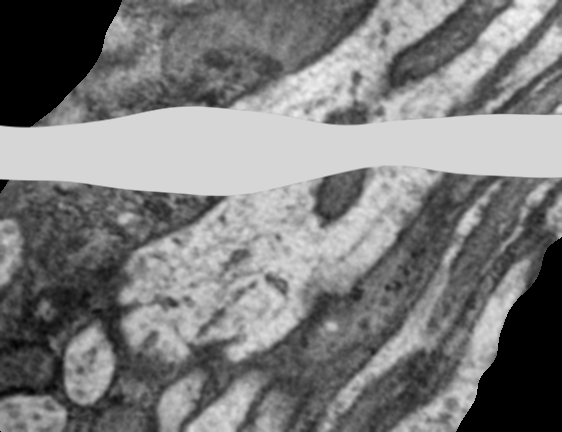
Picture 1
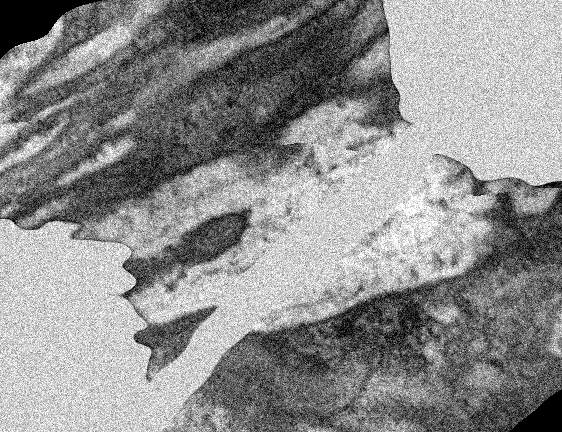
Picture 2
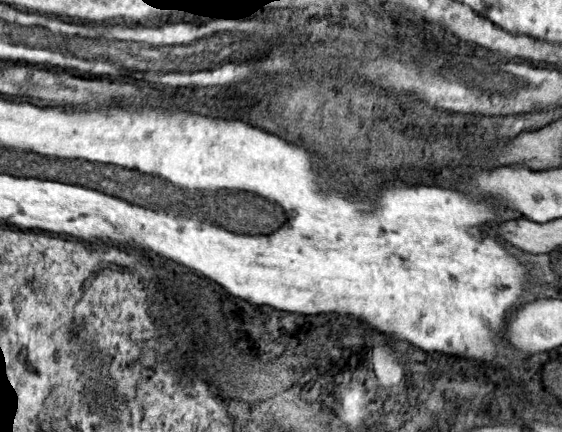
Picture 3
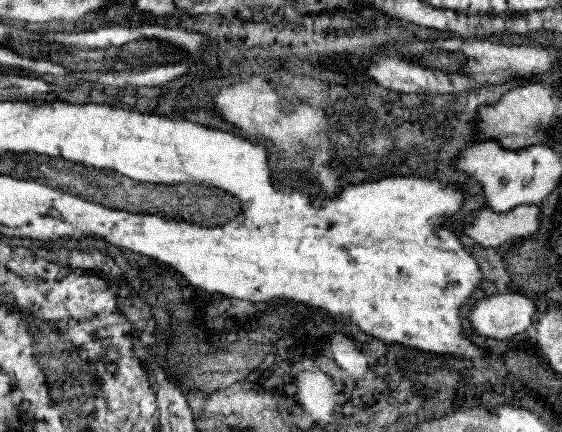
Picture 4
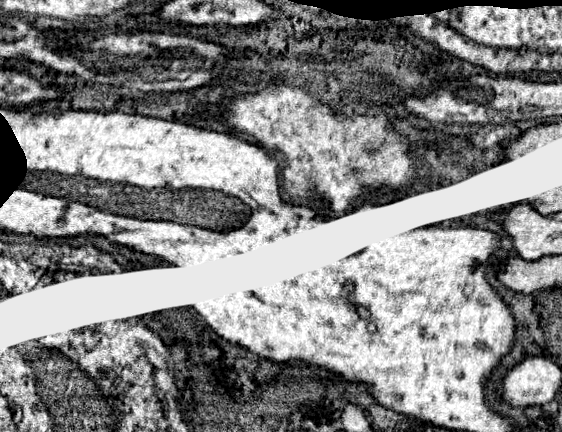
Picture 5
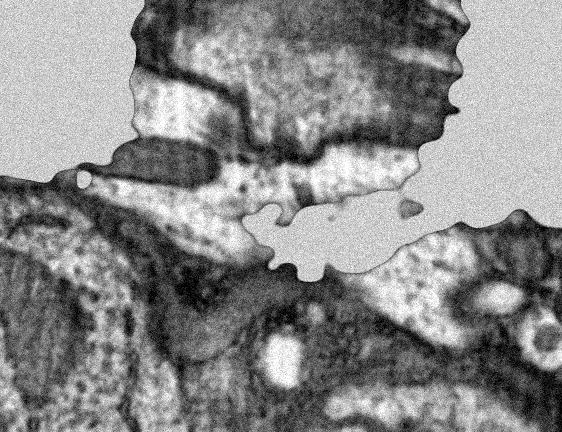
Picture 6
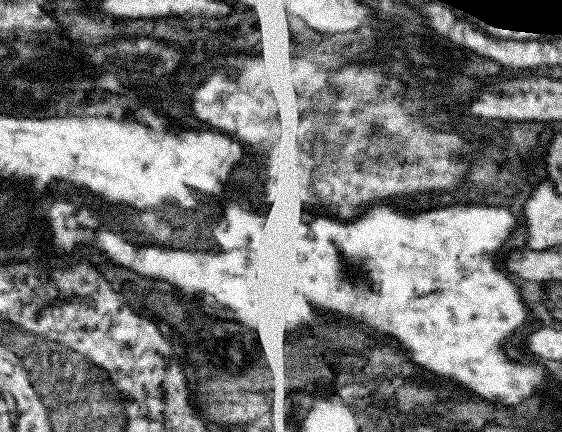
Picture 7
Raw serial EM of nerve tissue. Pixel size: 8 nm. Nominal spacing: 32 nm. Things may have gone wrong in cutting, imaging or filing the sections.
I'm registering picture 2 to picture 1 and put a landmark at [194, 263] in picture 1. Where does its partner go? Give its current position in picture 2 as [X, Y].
[410, 241]

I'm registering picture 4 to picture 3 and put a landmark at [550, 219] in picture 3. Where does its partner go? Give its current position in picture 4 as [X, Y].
[510, 207]

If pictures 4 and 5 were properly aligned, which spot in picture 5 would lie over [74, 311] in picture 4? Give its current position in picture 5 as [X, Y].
[80, 347]

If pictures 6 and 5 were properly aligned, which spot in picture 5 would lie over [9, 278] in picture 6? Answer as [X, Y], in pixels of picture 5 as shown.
[45, 370]

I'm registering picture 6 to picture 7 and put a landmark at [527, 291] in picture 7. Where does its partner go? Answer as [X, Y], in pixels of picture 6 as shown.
[487, 241]

